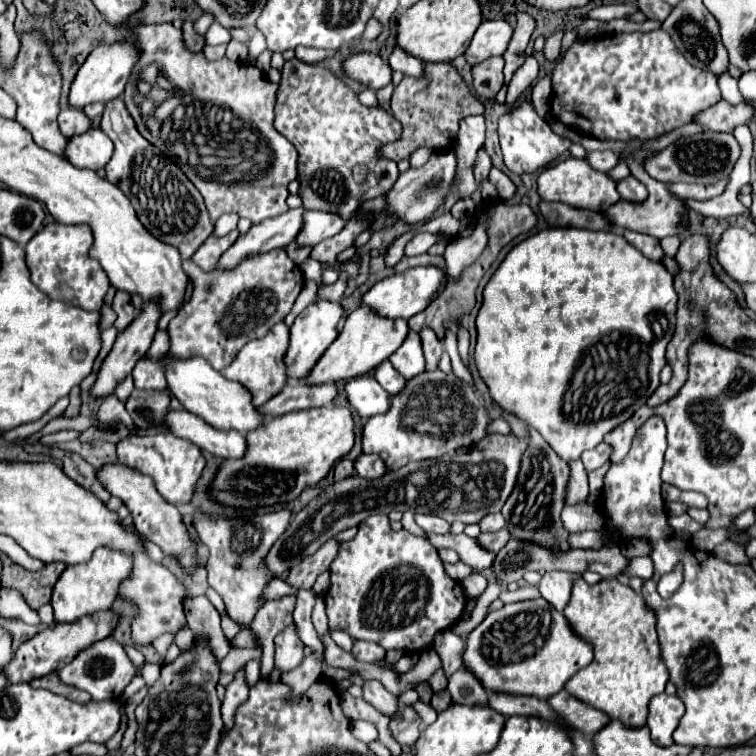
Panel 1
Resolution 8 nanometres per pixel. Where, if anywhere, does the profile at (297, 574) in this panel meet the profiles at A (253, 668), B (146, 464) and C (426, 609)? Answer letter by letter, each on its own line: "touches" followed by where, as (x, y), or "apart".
A: apart
B: apart
C: touches (333, 557)

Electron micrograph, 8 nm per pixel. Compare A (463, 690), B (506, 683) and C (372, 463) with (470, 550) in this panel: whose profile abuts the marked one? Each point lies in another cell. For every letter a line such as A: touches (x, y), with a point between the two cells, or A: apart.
A: apart
B: apart
C: apart

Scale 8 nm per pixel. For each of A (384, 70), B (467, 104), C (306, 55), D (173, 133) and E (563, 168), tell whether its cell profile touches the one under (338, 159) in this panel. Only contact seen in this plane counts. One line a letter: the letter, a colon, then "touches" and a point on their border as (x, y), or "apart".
A: touches (345, 77)
B: touches (392, 140)
C: touches (305, 62)
D: touches (282, 134)
E: apart

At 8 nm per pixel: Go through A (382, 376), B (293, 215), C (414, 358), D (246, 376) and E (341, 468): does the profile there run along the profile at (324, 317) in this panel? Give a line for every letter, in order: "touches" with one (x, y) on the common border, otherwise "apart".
A: apart
B: apart
C: apart
D: touches (284, 354)
E: apart

